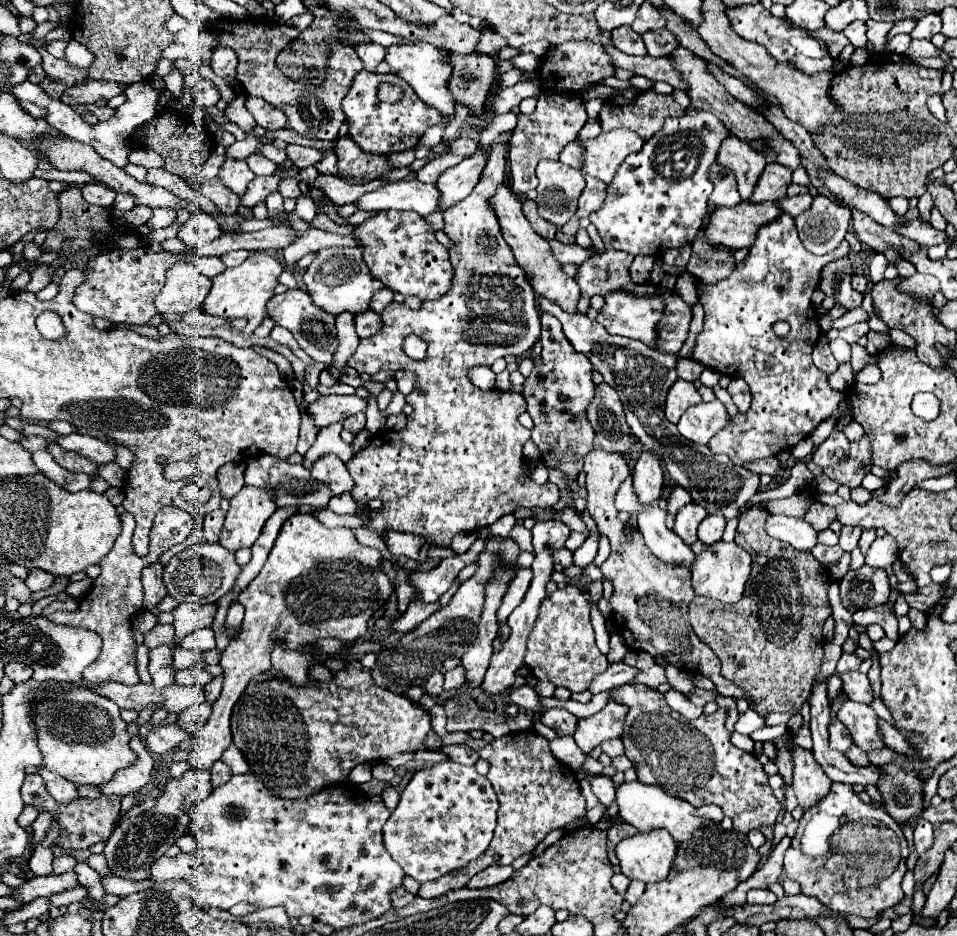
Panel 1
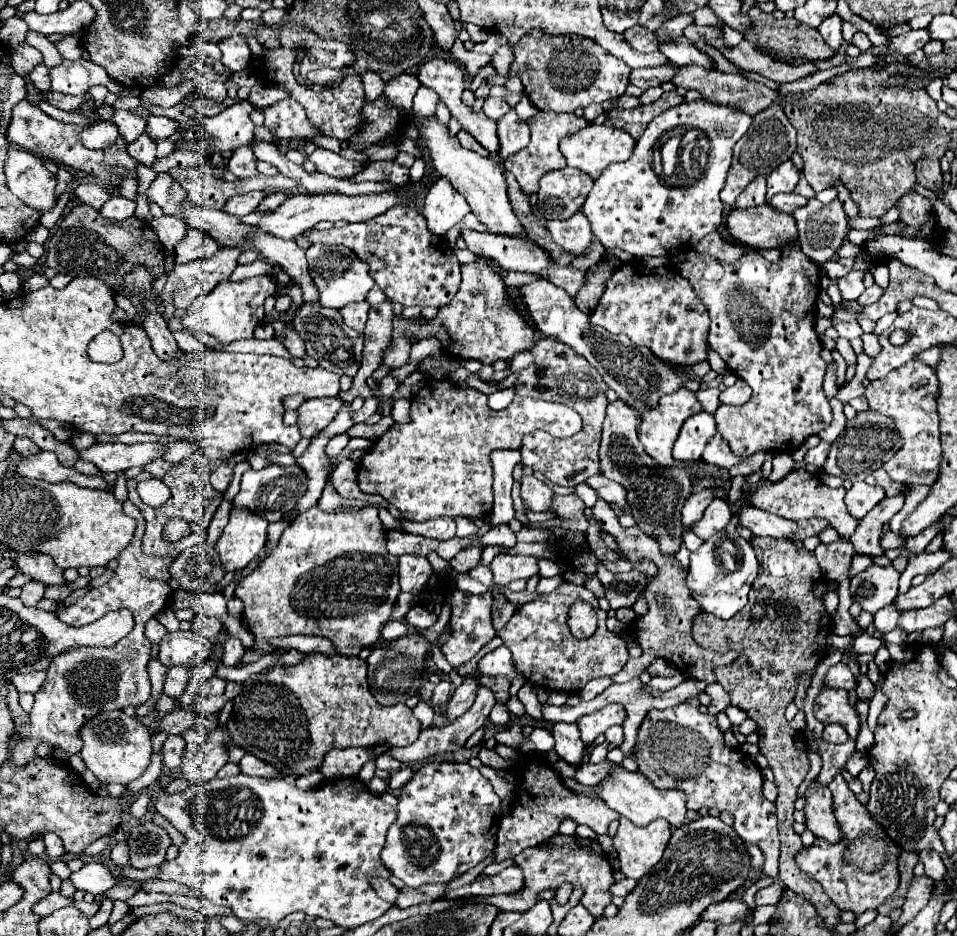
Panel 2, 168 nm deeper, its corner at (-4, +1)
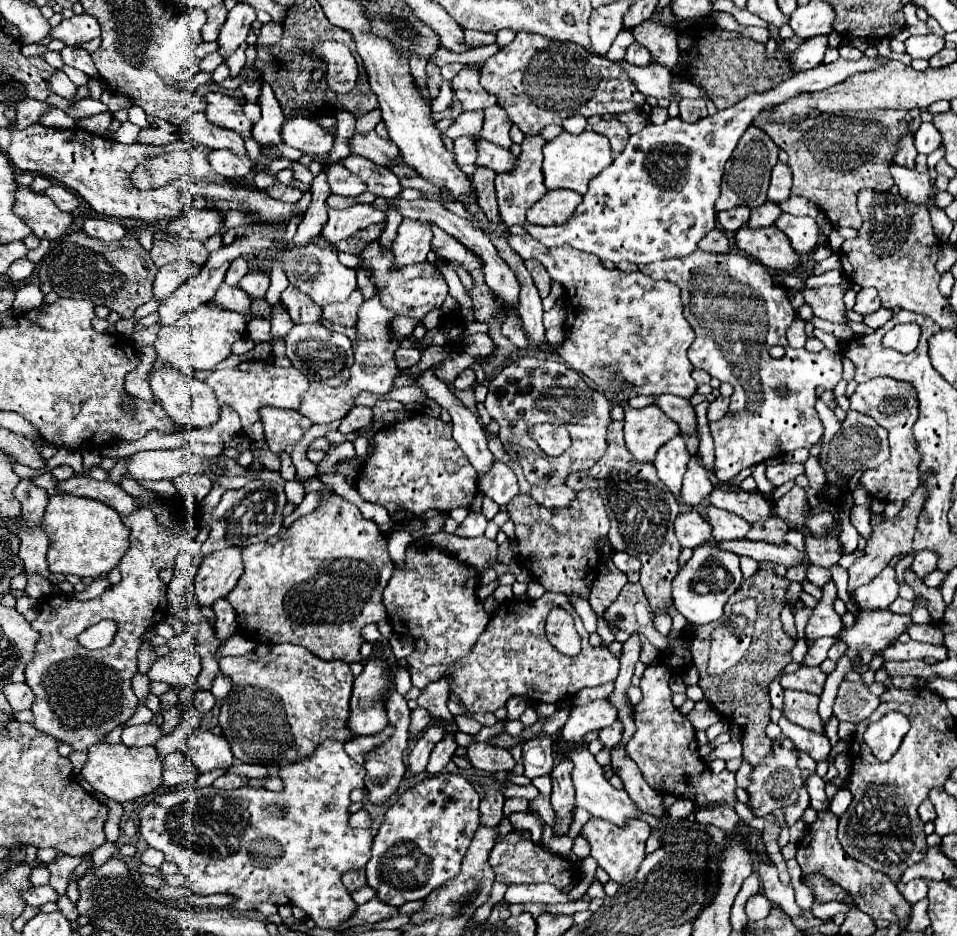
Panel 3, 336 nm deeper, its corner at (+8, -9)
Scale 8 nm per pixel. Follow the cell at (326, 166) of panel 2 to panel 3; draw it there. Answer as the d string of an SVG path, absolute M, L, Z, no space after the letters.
M341 162L327 166L327 182L331 186L331 192L339 196L359 196L365 192L365 184Z

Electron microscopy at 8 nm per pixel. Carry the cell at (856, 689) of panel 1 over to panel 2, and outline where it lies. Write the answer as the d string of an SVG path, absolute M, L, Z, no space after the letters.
M839 662L835 666L831 666L825 674L825 686L829 688L843 688L843 690L851 690L855 686L855 676L851 674L849 666Z

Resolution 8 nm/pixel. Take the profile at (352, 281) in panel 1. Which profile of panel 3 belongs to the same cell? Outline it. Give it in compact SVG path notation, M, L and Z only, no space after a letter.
M289 236L285 238L287 244L287 252L277 250L277 254L273 258L281 258L285 262L285 274L289 276L289 282L293 286L297 286L303 294L311 296L311 300L325 308L327 304L335 304L335 302L345 302L349 298L349 294L357 288L357 270L355 268L347 268L337 260L337 254L333 250L323 250L315 244L307 244L307 246L293 246L289 244Z

